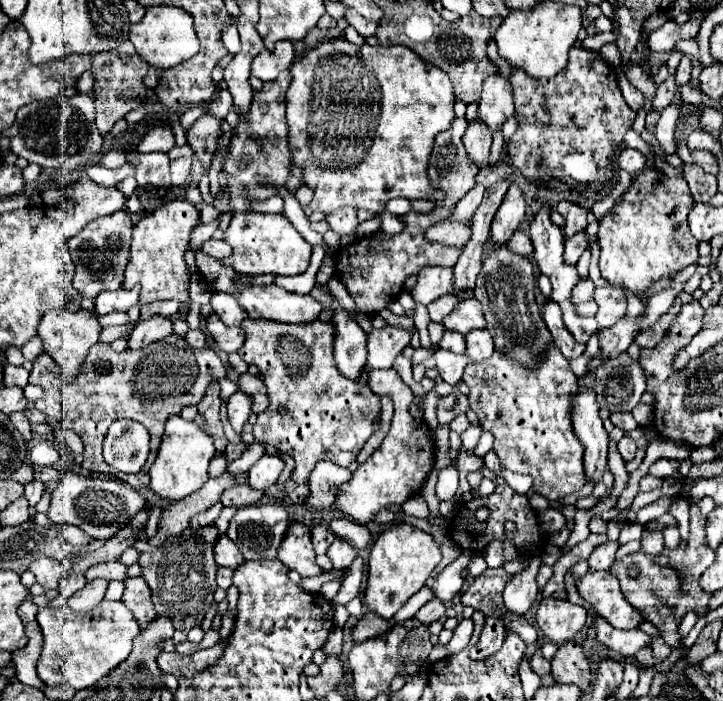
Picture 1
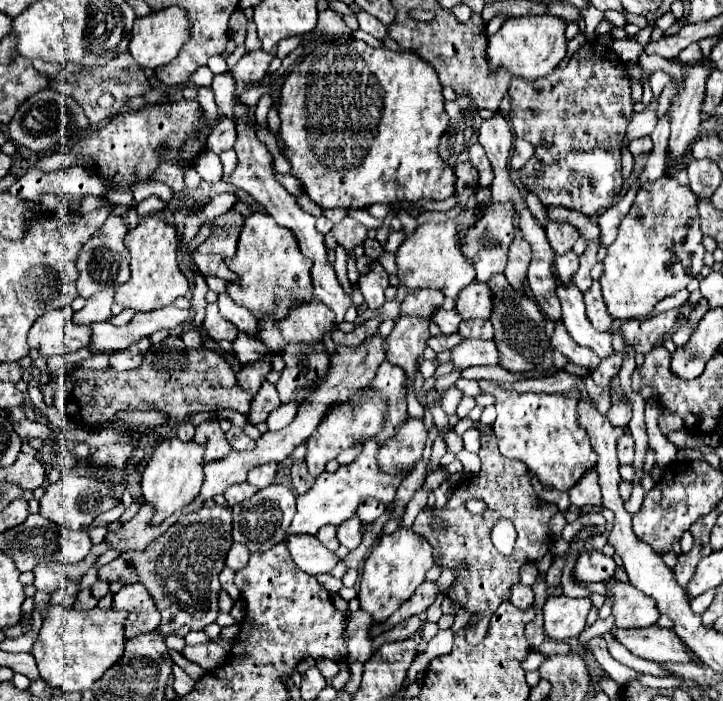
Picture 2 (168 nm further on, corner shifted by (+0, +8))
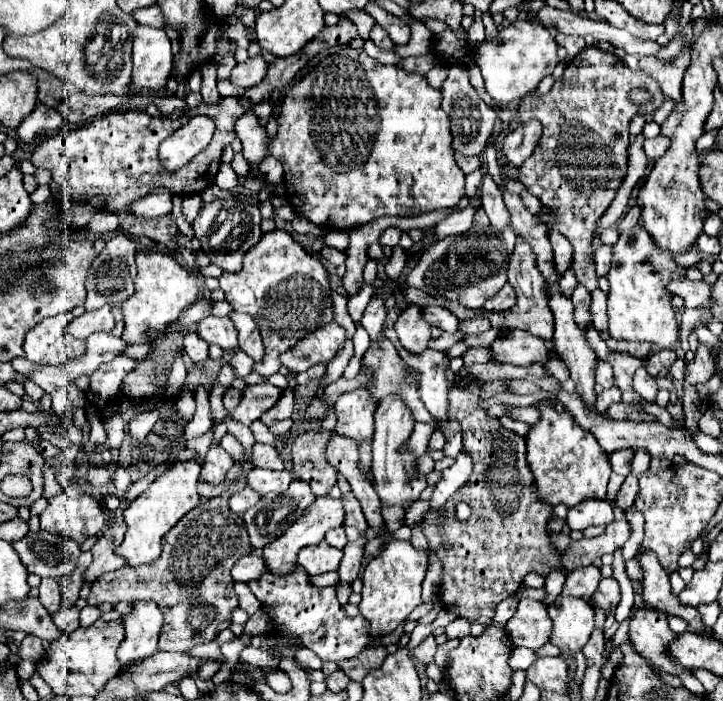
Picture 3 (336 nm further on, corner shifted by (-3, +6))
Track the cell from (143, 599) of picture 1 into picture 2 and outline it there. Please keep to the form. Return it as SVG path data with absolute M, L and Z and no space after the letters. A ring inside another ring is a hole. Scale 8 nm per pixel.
M142 584L122 586L122 590L114 596L114 608L128 612L128 618L126 618L126 622L124 622L126 640L132 640L132 638L136 638L136 636L140 636L140 634L144 634L144 632L154 632L156 626L160 624L160 612L156 610L150 592L148 592Z

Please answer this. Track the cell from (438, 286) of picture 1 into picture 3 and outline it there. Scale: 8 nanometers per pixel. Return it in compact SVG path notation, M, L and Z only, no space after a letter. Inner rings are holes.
M409 304L409 308L399 316L399 322L395 322L395 332L399 336L399 342L405 350L417 354L427 348L429 342L429 330L431 326L423 318L423 306Z

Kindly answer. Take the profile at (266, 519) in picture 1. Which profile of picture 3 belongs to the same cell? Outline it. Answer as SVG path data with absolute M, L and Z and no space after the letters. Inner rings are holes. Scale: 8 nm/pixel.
M293 480L281 496L263 496L253 508L243 514L245 528L253 552L261 552L269 542L283 534L281 524L291 524L301 518L303 510L315 500L311 488L303 480Z

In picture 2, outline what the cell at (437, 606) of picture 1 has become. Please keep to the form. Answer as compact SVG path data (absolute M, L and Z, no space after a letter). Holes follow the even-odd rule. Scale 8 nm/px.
M410 616L406 618L404 622L400 622L398 626L394 626L392 630L388 632L382 632L380 636L376 636L372 640L372 650L376 652L376 648L380 648L384 642L398 642L398 640L406 640L406 638L412 638L418 630L422 628L422 620L418 616Z

